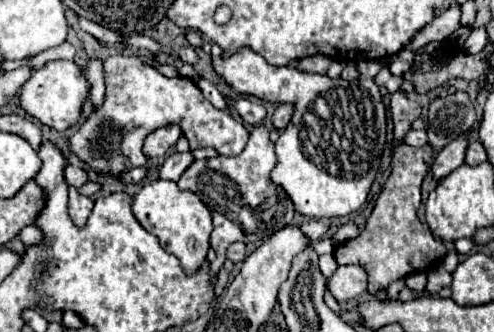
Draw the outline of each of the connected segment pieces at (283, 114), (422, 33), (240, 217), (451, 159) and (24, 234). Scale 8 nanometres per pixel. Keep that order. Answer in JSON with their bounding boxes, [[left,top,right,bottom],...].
[[273,104,293,130],[407,8,461,48],[177,124,293,274],[431,134,467,180],[19,226,43,246]]

